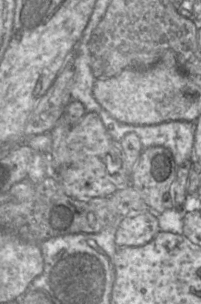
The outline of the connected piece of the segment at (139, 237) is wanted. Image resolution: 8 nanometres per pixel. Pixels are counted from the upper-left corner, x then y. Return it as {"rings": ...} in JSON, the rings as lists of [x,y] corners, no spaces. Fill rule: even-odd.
{"rings":[[[143,210],[121,218],[115,235],[117,247],[138,247],[151,241],[160,231],[157,216]]]}

